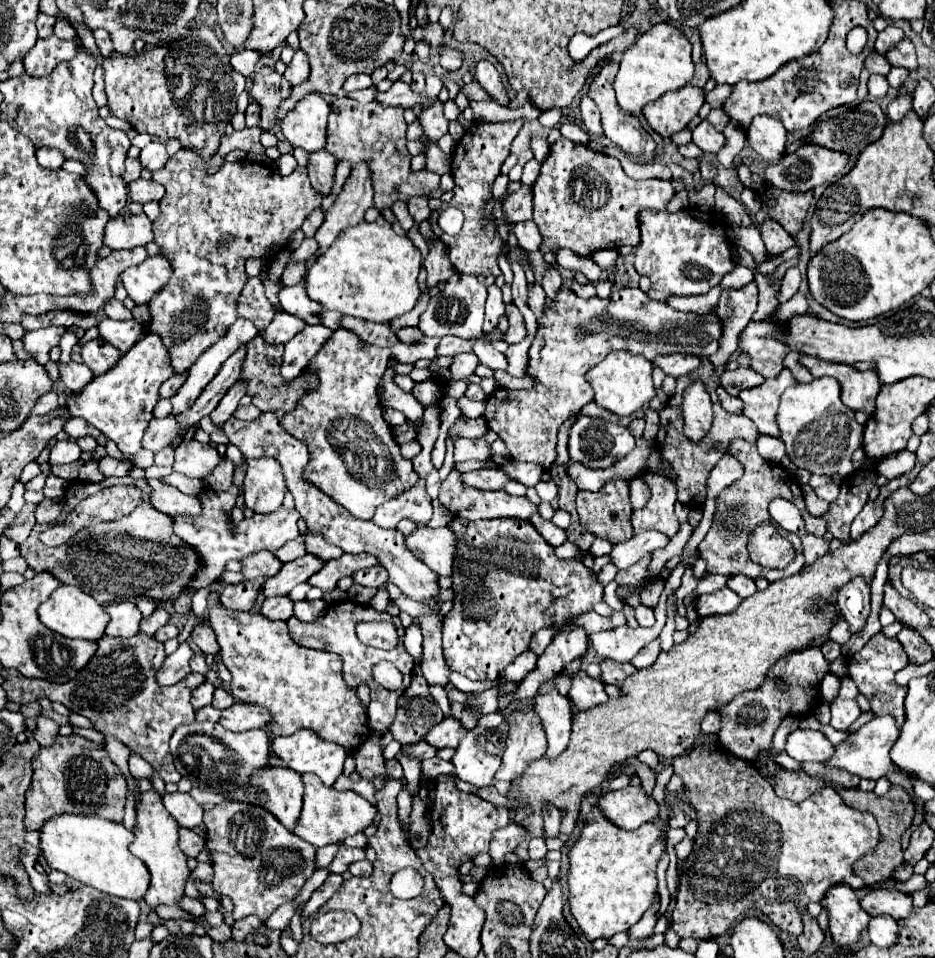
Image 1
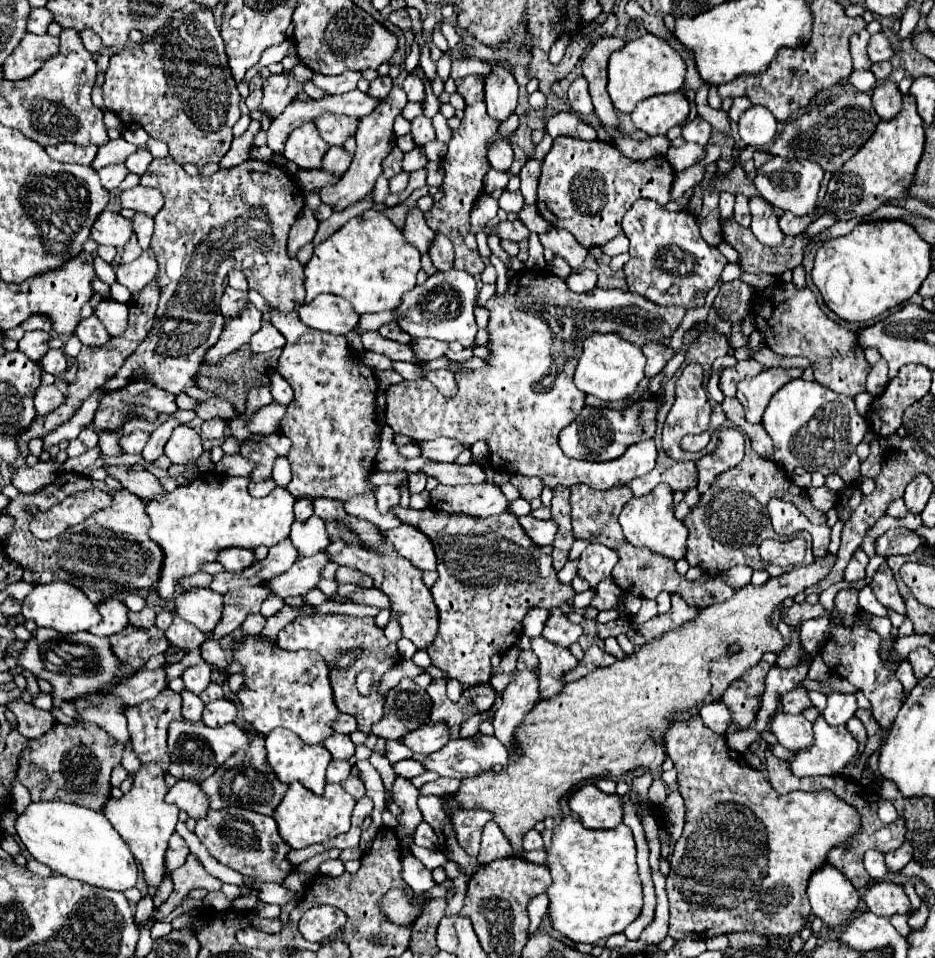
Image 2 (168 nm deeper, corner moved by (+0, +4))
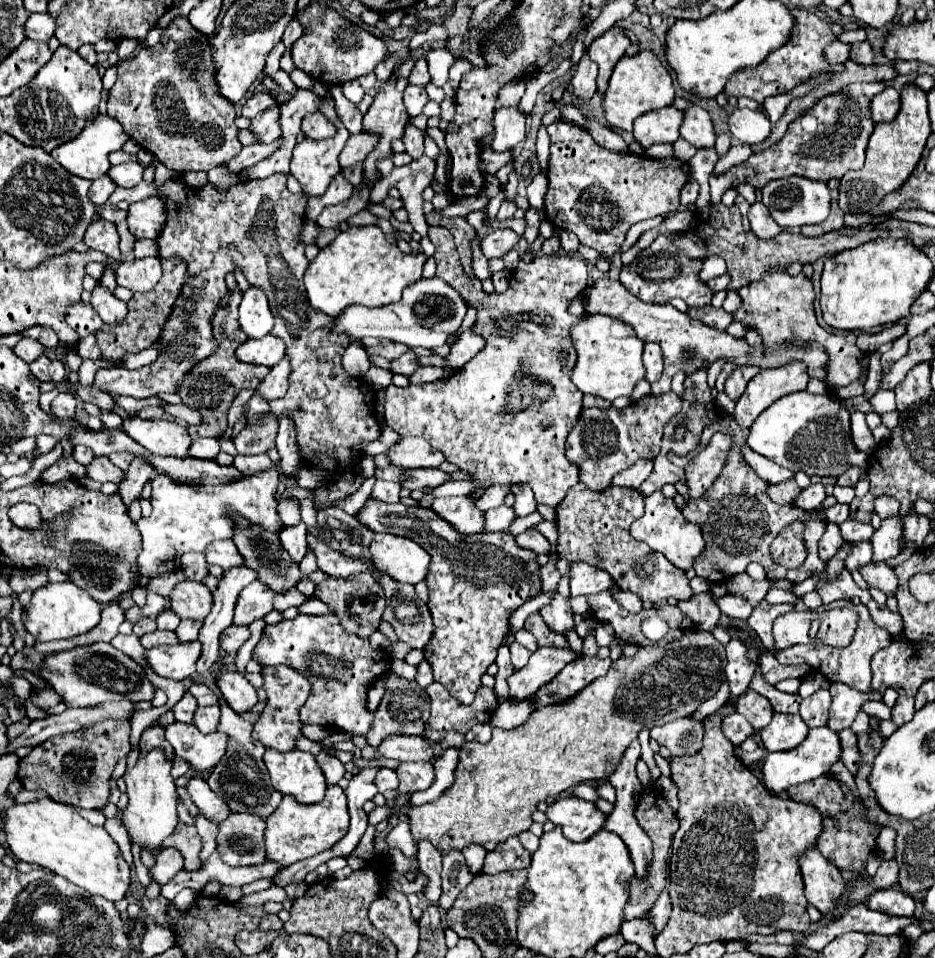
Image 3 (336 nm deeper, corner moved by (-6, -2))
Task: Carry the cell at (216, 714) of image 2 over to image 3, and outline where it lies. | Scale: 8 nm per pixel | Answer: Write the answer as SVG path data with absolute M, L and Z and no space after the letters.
M208 706L208 708L198 708L196 716L194 716L194 724L200 732L210 734L218 730L220 724L220 706Z

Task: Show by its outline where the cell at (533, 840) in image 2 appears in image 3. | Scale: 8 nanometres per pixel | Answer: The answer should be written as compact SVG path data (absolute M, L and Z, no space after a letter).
M522 832L522 834L518 834L518 838L520 838L522 846L524 846L528 852L536 852L538 846L540 846L540 838L534 836L532 832Z

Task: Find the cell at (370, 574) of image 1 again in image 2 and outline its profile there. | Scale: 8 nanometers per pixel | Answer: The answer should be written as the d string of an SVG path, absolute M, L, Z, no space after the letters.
M338 568L334 578L338 584L358 584L358 586L366 586L366 588L372 586L372 580L366 574L352 570L352 568Z

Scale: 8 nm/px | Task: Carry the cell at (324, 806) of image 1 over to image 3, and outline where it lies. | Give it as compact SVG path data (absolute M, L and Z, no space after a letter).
M328 786L326 798L318 804L302 804L294 796L284 796L278 810L274 810L266 820L266 852L270 860L290 866L298 860L316 856L332 848L344 838L350 826L348 800L340 786Z

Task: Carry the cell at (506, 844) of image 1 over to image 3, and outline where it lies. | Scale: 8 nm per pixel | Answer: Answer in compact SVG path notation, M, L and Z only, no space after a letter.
M510 836L506 842L498 844L492 852L486 854L484 860L484 872L486 874L498 874L504 870L518 870L518 868L528 868L532 860L532 854L522 848L520 840L516 836Z

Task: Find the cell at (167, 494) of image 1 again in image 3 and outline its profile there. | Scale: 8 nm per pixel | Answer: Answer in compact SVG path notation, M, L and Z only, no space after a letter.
M94 458L88 466L88 476L98 482L114 482L116 486L124 480L124 470L114 466L108 458Z

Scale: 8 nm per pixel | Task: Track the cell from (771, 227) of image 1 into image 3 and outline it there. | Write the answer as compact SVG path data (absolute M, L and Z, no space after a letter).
M754 202L754 204L750 206L748 220L750 220L752 232L754 232L758 238L762 238L762 240L776 238L776 236L782 232L782 226L776 224L776 220L770 216L770 212L766 210L766 206L764 206L762 202Z

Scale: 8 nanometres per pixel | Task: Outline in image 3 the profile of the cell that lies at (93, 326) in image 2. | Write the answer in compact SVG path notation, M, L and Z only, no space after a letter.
M74 304L74 308L66 310L66 322L80 334L80 338L86 338L90 334L96 334L102 328L100 316L94 312L90 304Z

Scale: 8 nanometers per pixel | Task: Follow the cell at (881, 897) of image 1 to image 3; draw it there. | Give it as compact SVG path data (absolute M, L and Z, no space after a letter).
M884 888L876 890L866 904L870 910L884 912L888 916L914 916L914 898L898 888Z

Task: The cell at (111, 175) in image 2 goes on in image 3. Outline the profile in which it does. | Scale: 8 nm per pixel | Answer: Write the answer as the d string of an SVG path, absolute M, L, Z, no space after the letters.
M106 174L106 176L102 176L102 178L98 178L98 180L92 182L90 200L94 200L94 204L102 206L102 204L106 204L106 200L110 198L110 194L112 194L114 190L116 190L116 184L114 184L114 180Z

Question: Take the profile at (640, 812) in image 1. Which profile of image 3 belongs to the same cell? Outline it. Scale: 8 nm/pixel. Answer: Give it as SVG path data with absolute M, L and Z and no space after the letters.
M576 796L558 798L552 806L548 806L546 816L556 826L562 826L566 838L574 842L584 842L592 838L596 832L604 828L608 818L608 814L598 810L594 802Z

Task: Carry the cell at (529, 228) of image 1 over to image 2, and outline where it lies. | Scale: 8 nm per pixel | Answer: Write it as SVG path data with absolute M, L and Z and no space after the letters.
M502 220L502 222L498 222L496 226L488 228L488 234L496 234L500 240L520 242L520 240L526 240L526 238L528 238L530 230L528 230L520 220L514 220L514 222Z

